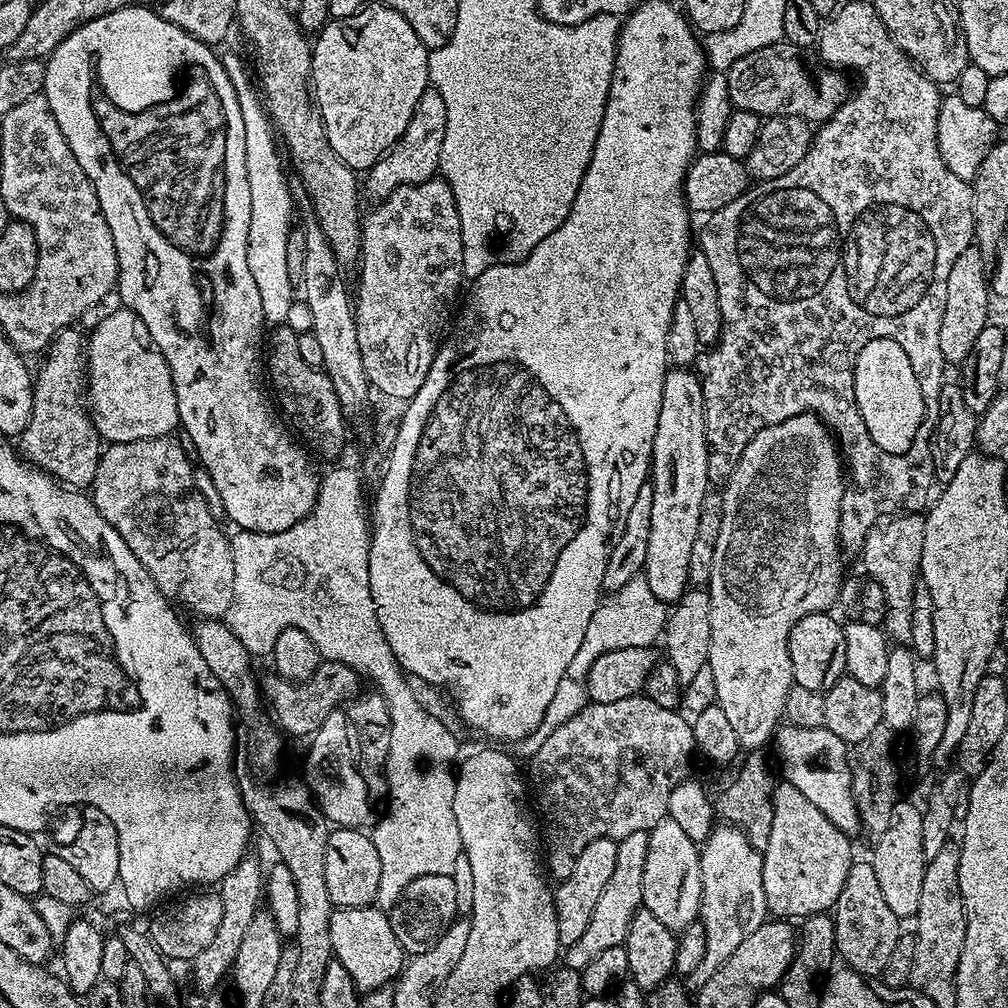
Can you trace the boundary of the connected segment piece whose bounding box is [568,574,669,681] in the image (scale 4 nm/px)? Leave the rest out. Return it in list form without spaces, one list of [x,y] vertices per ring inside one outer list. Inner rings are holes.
[[[643,574],[630,578],[626,586],[617,592],[605,595],[597,604],[590,618],[590,626],[586,626],[586,634],[582,638],[582,646],[578,646],[578,654],[570,661],[568,676],[583,681],[588,675],[590,666],[602,654],[610,650],[626,650],[626,646],[642,646],[647,648],[661,639],[666,627],[669,609],[650,590],[650,582],[646,582]]]

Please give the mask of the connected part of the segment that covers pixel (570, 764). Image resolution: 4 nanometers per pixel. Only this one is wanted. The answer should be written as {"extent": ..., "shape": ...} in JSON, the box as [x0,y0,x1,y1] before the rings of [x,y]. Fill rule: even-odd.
{"extent":[530,694,696,882],"shape":[[[643,694],[622,698],[622,702],[606,702],[605,704],[589,702],[580,713],[574,714],[569,721],[558,726],[556,735],[552,735],[552,739],[532,755],[530,759],[530,765],[532,765],[530,792],[534,797],[535,807],[538,809],[539,823],[542,825],[542,848],[545,853],[548,851],[546,868],[553,881],[559,882],[570,878],[570,870],[574,870],[574,862],[578,858],[578,854],[582,854],[582,850],[586,850],[586,846],[590,846],[590,842],[598,842],[598,838],[610,838],[619,842],[630,834],[650,833],[657,823],[667,817],[670,794],[674,790],[674,786],[689,779],[691,772],[688,771],[692,768],[692,756],[694,757],[696,752],[696,739],[692,733],[692,725],[687,719],[684,721],[683,718],[685,719],[677,709],[658,706],[658,702],[654,702],[649,696]]]}

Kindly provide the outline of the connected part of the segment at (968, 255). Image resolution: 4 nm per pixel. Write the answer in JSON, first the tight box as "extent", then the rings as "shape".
{"extent":[938,246,990,366],"shape":[[[975,246],[962,250],[950,270],[950,279],[946,281],[946,310],[942,310],[942,330],[938,330],[938,346],[942,350],[942,358],[949,365],[958,366],[964,361],[966,354],[970,354],[978,334],[982,334],[982,330],[990,323],[988,296],[990,297],[989,265]]]}

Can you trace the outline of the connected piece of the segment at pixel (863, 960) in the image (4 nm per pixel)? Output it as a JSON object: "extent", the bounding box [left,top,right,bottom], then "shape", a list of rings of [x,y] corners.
{"extent":[831,859,901,978],"shape":[[[853,859],[850,874],[846,874],[846,883],[842,886],[842,894],[838,894],[838,902],[831,913],[836,931],[836,951],[839,959],[852,971],[865,978],[880,978],[888,968],[896,947],[900,944],[901,917],[890,910],[885,901],[882,889],[878,886],[878,877],[874,874],[874,866],[867,859]]]}

